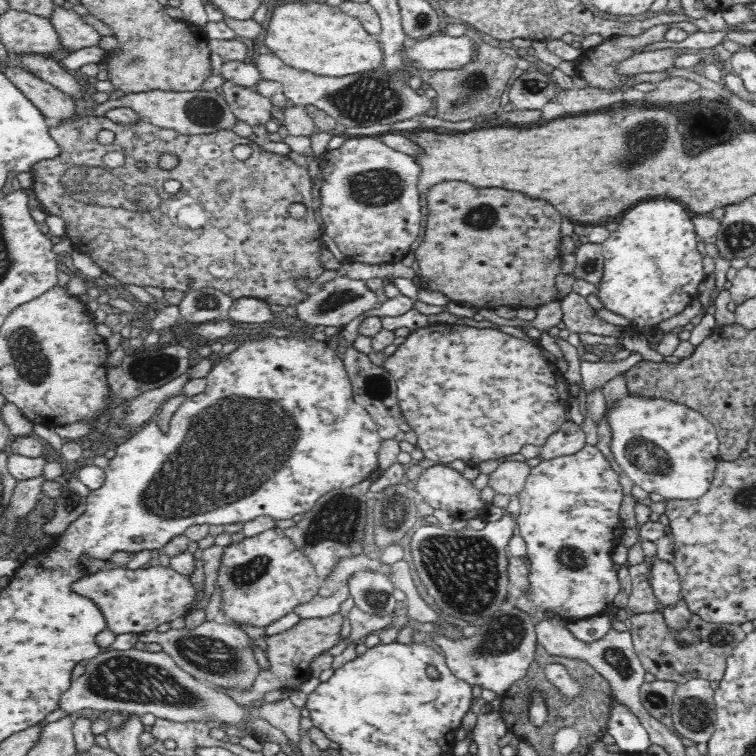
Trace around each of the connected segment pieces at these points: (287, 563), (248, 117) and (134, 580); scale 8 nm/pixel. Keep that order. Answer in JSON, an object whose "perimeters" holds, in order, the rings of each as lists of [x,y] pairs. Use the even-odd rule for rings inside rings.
{"perimeters":[[[[280,528],[264,530],[260,534],[245,537],[242,541],[231,542],[224,547],[224,556],[220,562],[220,570],[215,580],[222,590],[221,610],[229,624],[240,626],[260,626],[266,628],[268,624],[280,620],[282,616],[294,612],[296,606],[310,602],[323,583],[315,572],[310,560],[297,548],[292,539]]],[[[225,80],[221,95],[237,120],[246,122],[252,128],[273,119],[270,113],[272,101],[254,89],[240,87]]],[[[161,565],[137,570],[100,570],[74,582],[71,590],[94,601],[106,619],[108,630],[115,635],[155,630],[160,624],[184,617],[193,608],[192,602],[197,600],[190,577]]]]}

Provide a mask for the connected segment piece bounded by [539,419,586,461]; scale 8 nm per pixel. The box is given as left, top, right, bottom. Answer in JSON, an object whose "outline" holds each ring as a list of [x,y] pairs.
{"outline":[[[569,420],[561,427],[561,430],[548,437],[547,442],[540,448],[542,461],[577,454],[586,446],[586,434],[580,425]]]}

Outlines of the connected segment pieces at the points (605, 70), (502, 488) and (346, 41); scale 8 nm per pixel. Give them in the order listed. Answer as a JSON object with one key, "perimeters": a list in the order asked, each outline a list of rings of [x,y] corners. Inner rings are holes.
{"perimeters":[[[[660,24],[653,28],[649,28],[641,35],[635,37],[624,35],[605,39],[603,43],[594,48],[585,50],[578,60],[574,61],[576,73],[587,81],[590,88],[600,88],[601,90],[622,90],[622,86],[626,86],[628,79],[632,77],[616,75],[617,64],[634,53],[640,53],[641,49],[646,45],[664,40],[668,29],[667,24]]],[[[504,462],[489,474],[489,486],[496,494],[518,495],[524,489],[530,471],[526,462]]],[[[301,1],[280,3],[272,10],[263,43],[288,66],[326,77],[342,77],[378,70],[383,49],[378,37],[366,32],[358,18],[345,14],[339,6]]]]}

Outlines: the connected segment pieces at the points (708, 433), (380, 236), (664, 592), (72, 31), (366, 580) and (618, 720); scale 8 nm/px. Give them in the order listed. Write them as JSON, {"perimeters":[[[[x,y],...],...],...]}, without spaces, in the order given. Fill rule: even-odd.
{"perimeters":[[[[626,393],[609,410],[608,424],[612,431],[610,450],[622,472],[648,493],[657,493],[667,500],[698,500],[710,488],[714,471],[720,462],[720,442],[715,427],[698,411],[668,399],[642,397]]],[[[350,136],[338,149],[327,149],[319,158],[322,173],[320,212],[330,240],[351,262],[382,264],[400,262],[420,234],[418,180],[421,166],[415,157],[386,146],[377,136]]],[[[656,560],[650,568],[650,584],[662,605],[673,607],[680,599],[681,582],[675,567],[666,560]]],[[[55,4],[55,10],[51,17],[51,22],[58,33],[60,46],[74,52],[80,48],[98,45],[102,35],[82,20],[84,16],[76,14],[74,10],[66,10]]],[[[362,570],[347,579],[350,596],[354,599],[355,606],[364,612],[375,615],[397,616],[396,598],[394,598],[394,585],[384,573]]],[[[612,694],[613,706],[608,716],[607,733],[625,753],[643,753],[651,745],[649,734],[628,708],[618,703]]]]}

